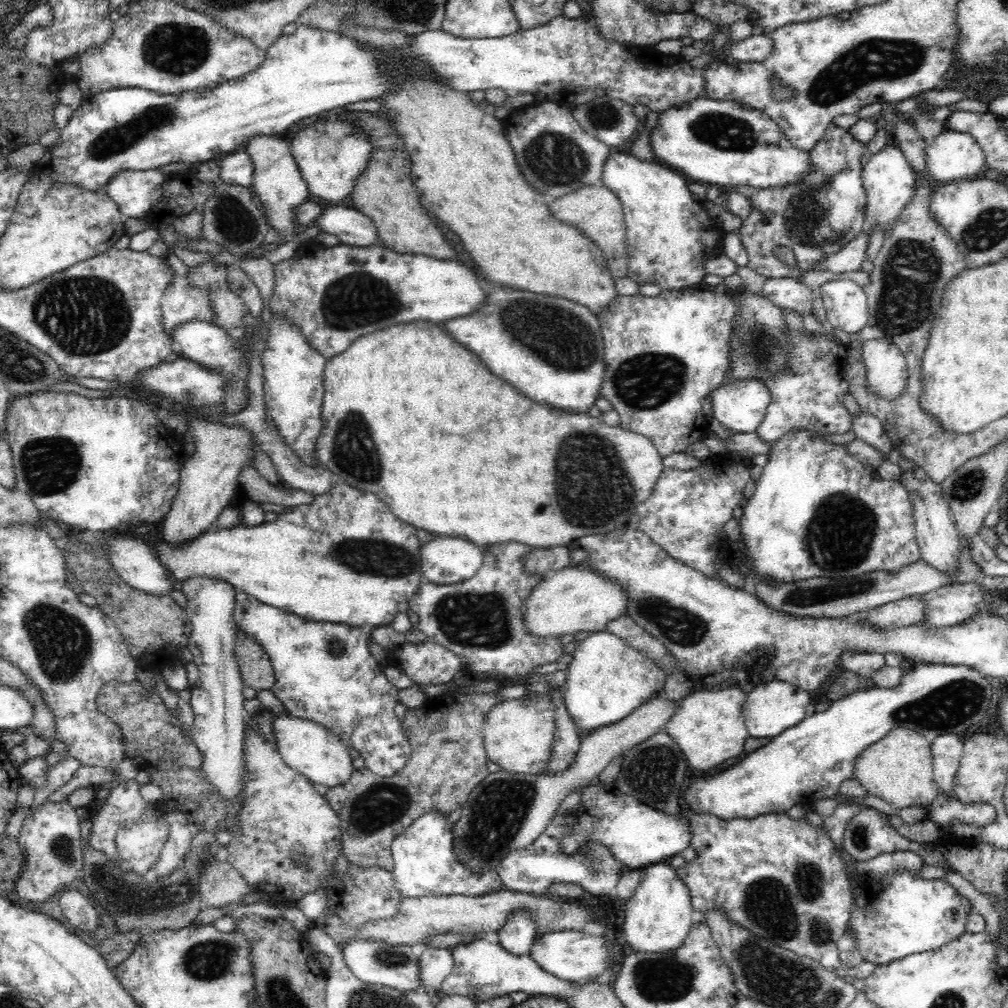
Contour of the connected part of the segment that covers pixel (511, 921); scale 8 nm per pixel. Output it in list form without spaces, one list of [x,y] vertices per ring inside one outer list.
[[[514,910],[499,932],[498,943],[504,947],[504,951],[514,956],[523,956],[531,952],[534,940],[536,923],[533,914],[529,910]]]

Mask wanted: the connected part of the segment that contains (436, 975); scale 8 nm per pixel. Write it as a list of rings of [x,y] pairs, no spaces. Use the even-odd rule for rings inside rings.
[[[426,947],[418,958],[420,989],[435,998],[439,995],[442,982],[451,974],[454,966],[452,948]]]

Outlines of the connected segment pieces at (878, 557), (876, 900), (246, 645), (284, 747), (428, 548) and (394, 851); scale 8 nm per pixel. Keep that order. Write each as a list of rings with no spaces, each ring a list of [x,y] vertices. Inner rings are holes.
[[[792,429],[788,431],[770,448],[768,455],[768,463],[764,466],[762,476],[756,482],[756,492],[747,500],[747,504],[743,508],[744,514],[739,520],[743,551],[745,556],[751,560],[752,574],[760,574],[765,580],[768,576],[780,583],[792,583],[814,578],[852,579],[861,576],[860,574],[866,574],[866,572],[874,572],[874,570],[896,572],[896,570],[920,560],[921,552],[914,530],[914,506],[908,490],[900,481],[890,483],[883,480],[876,474],[877,470],[874,467],[866,467],[854,456],[851,456],[847,446],[832,444],[822,436],[818,436],[813,430]]]
[[[898,871],[886,875],[880,880],[870,879],[858,874],[858,896],[853,898],[852,912],[850,912],[851,932],[857,938],[858,948],[866,962],[874,965],[888,965],[896,960],[920,952],[939,950],[967,933],[967,918],[973,907],[968,899],[952,887],[943,878],[922,878],[917,872]]]
[[[237,626],[234,629],[237,635],[234,651],[245,686],[256,691],[268,690],[275,683],[270,657],[252,635],[239,630]]]
[[[290,714],[275,715],[272,721],[272,731],[275,736],[275,749],[282,760],[314,785],[322,784],[328,788],[340,786],[355,771],[343,740],[330,729],[326,729],[312,720]]]
[[[432,533],[434,540],[422,543],[421,569],[423,579],[436,585],[450,585],[470,581],[482,566],[484,552],[478,549],[476,544],[456,538],[455,536],[436,536]]]
[[[437,810],[424,812],[420,818],[416,818],[402,834],[398,835],[391,842],[392,869],[390,870],[394,879],[394,888],[404,898],[422,898],[422,896],[454,896],[462,894],[464,896],[480,896],[503,888],[497,870],[486,870],[484,874],[476,874],[463,864],[460,864],[453,851],[453,826],[458,820],[460,812],[444,814]]]

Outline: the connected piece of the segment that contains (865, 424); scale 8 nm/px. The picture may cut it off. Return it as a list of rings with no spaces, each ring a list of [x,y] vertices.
[[[861,410],[851,415],[851,429],[854,430],[856,438],[878,449],[888,459],[894,446],[878,417]]]

